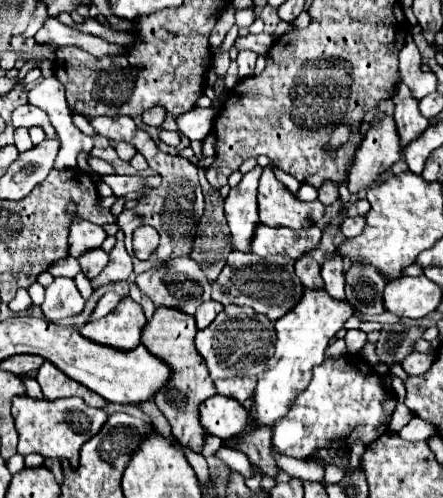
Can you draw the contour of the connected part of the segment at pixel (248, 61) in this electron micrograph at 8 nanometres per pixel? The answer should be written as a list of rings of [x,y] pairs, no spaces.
[[[240,51],[238,53],[238,77],[244,79],[244,77],[252,77],[254,75],[254,65],[256,65],[256,53],[254,51]]]

